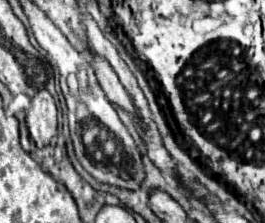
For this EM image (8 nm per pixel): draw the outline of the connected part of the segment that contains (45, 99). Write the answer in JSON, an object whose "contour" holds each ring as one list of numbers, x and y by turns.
{"contour":[[46,89,38,91,38,95,32,99,32,105,26,113,26,123,36,147,50,145,58,131,58,109,54,97]]}

